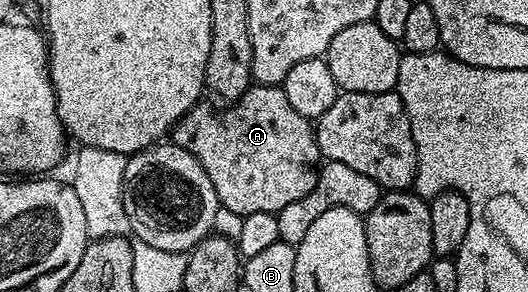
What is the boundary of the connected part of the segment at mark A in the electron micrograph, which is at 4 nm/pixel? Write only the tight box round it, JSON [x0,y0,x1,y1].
[171,85,322,216]

